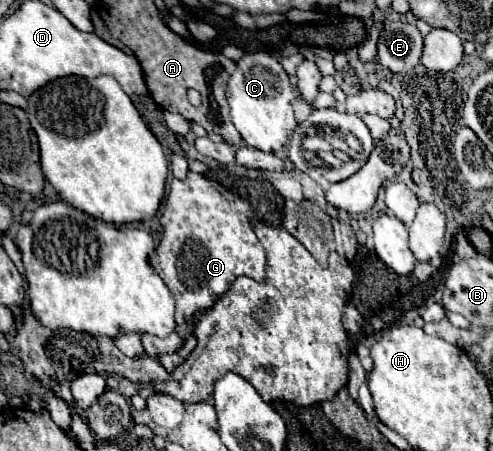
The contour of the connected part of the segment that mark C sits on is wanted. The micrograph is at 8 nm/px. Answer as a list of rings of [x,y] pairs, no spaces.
[[[267,52],[245,54],[237,62],[237,70],[227,84],[227,100],[231,108],[231,120],[243,140],[261,152],[279,152],[287,144],[295,130],[293,102],[295,92],[289,84],[289,76],[283,66]]]

